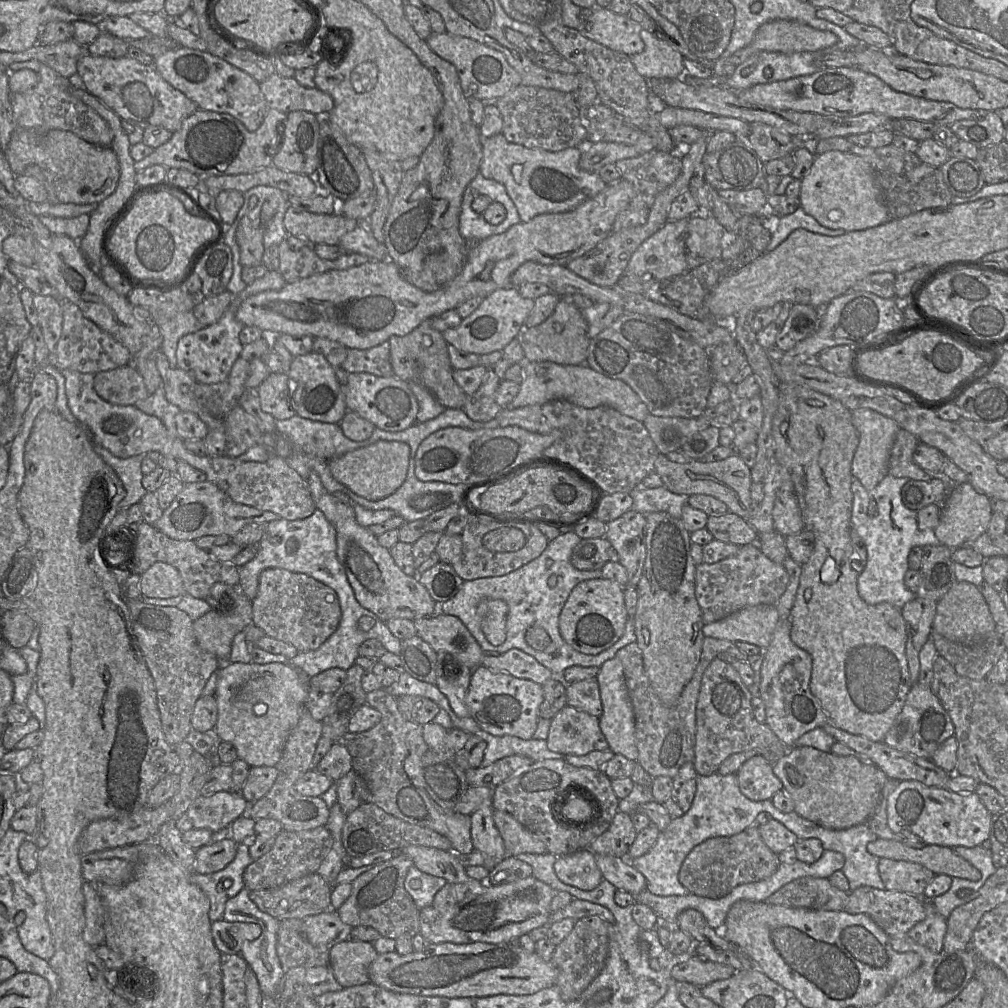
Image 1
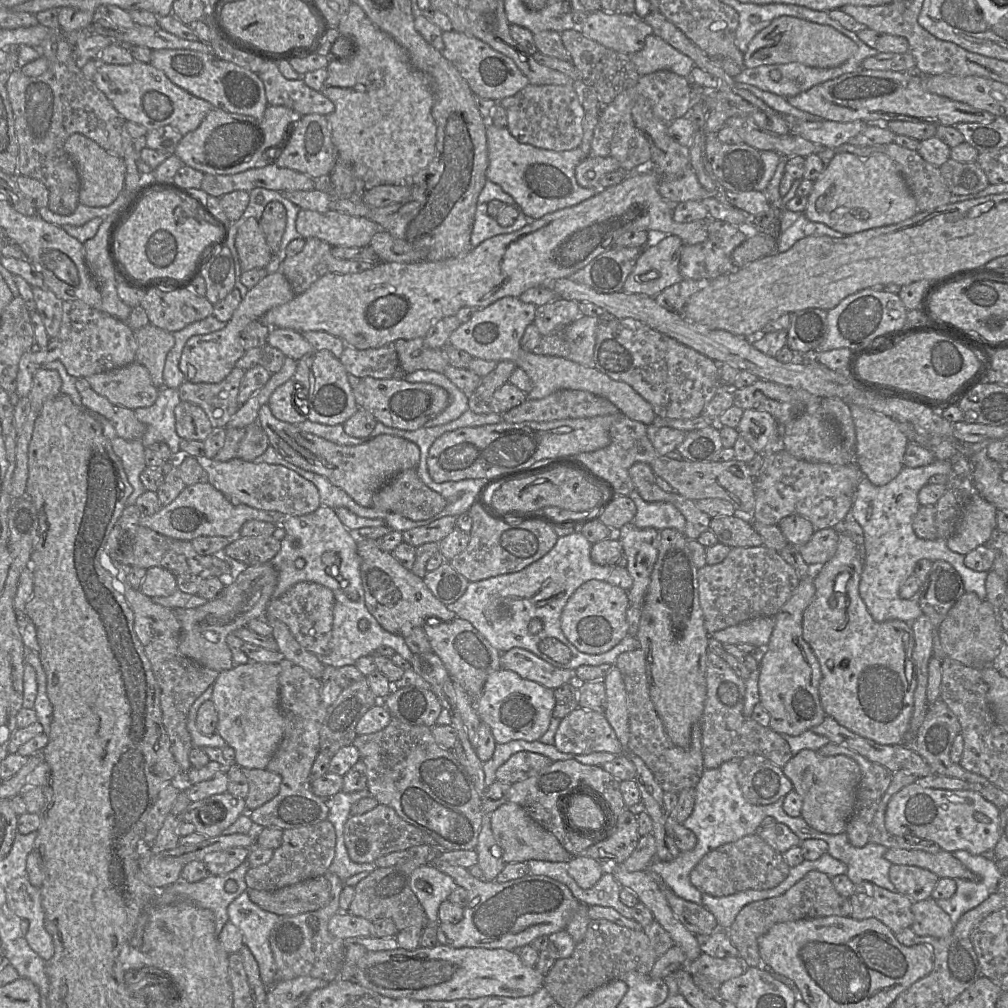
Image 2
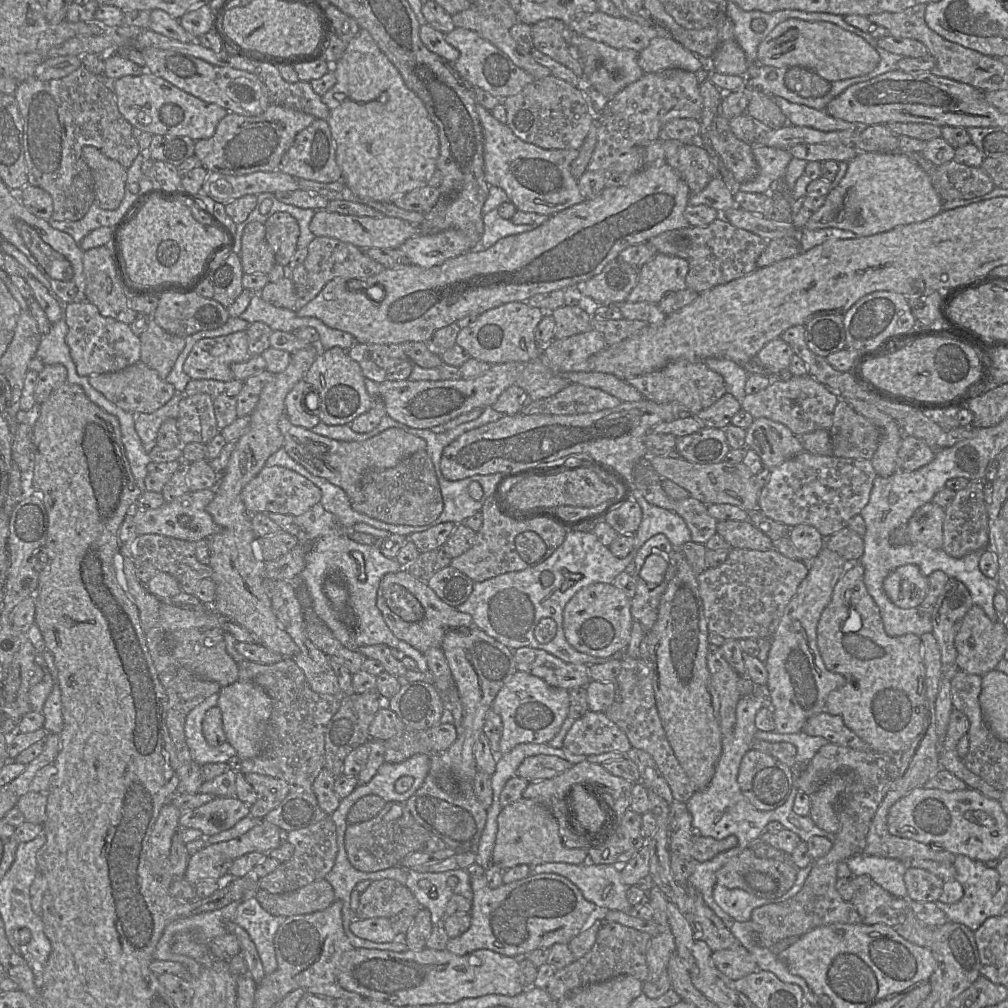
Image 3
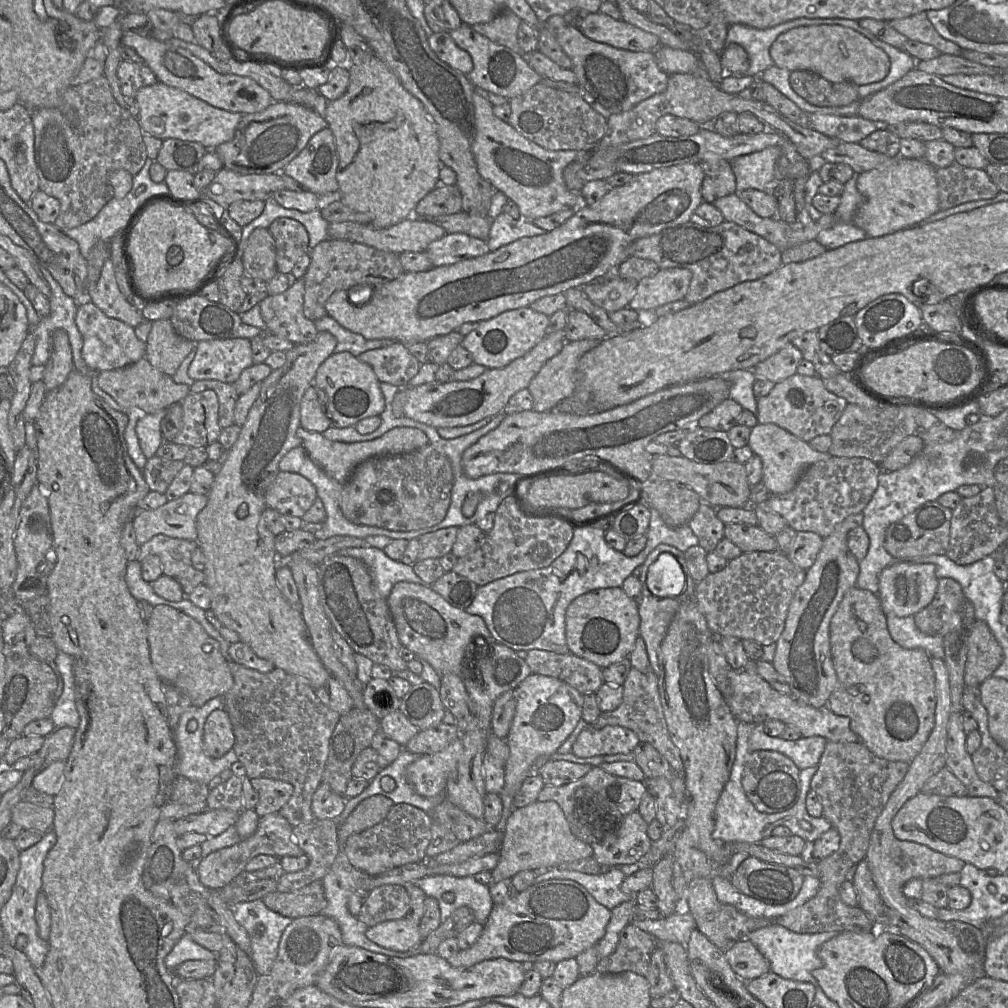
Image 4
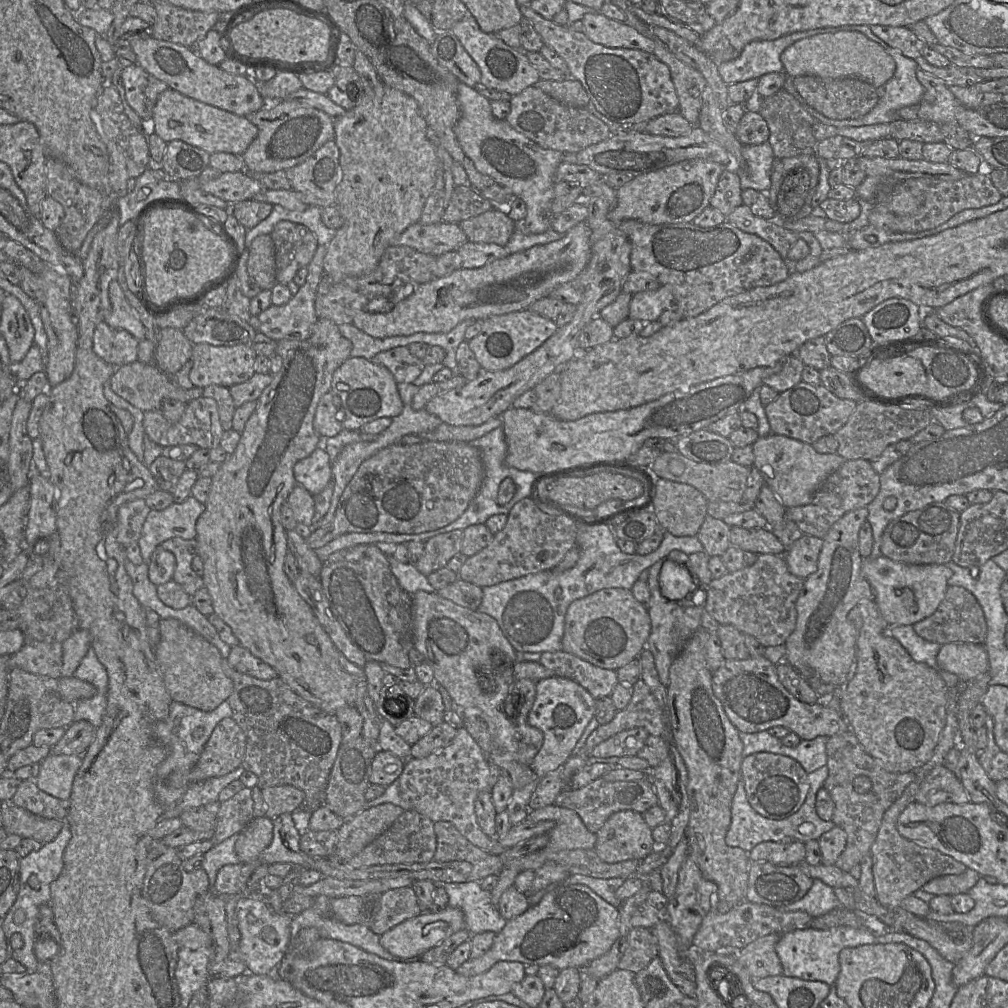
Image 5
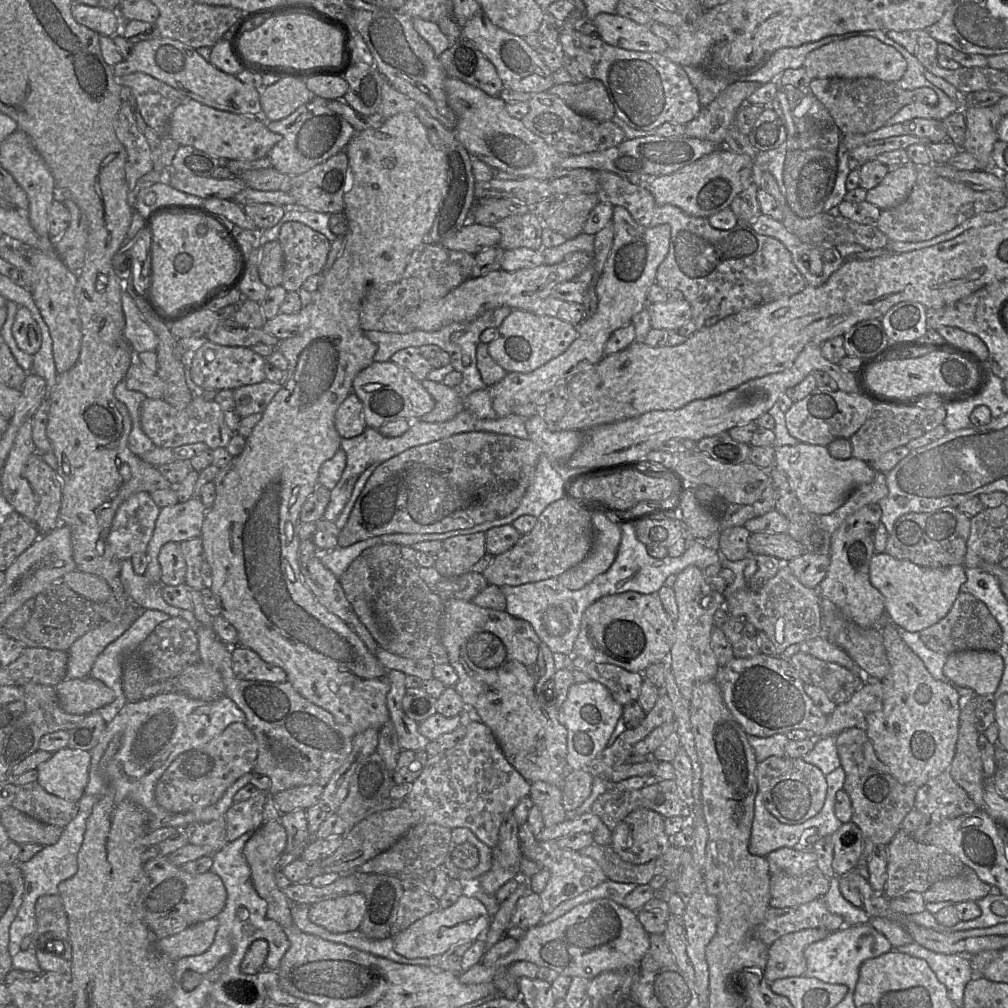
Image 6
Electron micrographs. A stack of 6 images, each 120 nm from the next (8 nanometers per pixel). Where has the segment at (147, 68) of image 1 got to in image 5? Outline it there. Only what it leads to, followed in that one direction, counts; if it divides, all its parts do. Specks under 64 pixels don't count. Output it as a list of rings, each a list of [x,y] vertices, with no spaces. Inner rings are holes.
[[[168,87],[163,91],[153,108],[148,129],[166,143],[182,140],[187,144],[205,150],[209,154],[226,152],[242,155],[258,134],[258,128],[249,116],[239,116],[215,106],[205,104]]]

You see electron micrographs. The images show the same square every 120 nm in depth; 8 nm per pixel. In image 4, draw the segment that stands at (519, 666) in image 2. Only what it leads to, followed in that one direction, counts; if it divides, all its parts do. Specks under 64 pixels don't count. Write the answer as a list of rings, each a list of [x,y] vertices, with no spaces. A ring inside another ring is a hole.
[[[532,649],[524,658],[532,674],[561,680],[581,694],[595,693],[603,684],[602,668],[572,653],[557,654]]]

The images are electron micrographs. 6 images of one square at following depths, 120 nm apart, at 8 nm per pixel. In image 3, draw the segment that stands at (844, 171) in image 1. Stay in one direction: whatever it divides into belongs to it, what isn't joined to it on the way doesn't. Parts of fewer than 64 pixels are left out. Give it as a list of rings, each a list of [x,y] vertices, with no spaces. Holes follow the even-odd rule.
[[[859,152],[848,162],[845,176],[836,187],[831,188],[825,196],[824,204],[812,213],[804,228],[838,228],[851,231],[860,237],[871,236],[892,230],[899,225],[925,221],[941,212],[942,202],[929,175],[903,152]]]

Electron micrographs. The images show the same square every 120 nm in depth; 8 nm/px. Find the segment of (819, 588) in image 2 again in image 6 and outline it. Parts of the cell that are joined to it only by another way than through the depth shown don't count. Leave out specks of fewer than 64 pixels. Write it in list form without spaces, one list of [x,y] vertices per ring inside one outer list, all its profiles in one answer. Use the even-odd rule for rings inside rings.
[[[886,623],[885,625],[879,626],[880,632],[883,637],[883,644],[886,652],[886,656],[888,662],[890,664],[890,669],[885,678],[881,681],[883,686],[883,699],[882,699],[882,707],[880,710],[877,710],[870,715],[867,716],[866,719],[866,734],[868,739],[870,740],[873,749],[875,751],[878,759],[886,766],[888,773],[899,783],[903,785],[913,786],[913,787],[921,787],[925,783],[927,783],[930,779],[937,777],[944,771],[947,771],[955,754],[956,742],[958,738],[958,726],[959,726],[959,714],[960,714],[960,706],[959,706],[959,694],[948,684],[936,680],[932,677],[932,675],[927,671],[921,659],[916,656],[908,646],[902,641],[898,634],[898,628],[892,623]]]

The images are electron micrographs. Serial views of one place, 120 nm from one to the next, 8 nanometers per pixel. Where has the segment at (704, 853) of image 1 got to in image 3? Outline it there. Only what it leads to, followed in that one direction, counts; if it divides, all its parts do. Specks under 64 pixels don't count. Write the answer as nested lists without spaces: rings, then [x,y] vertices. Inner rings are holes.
[[[746,848],[717,871],[716,884],[728,889],[741,889],[760,898],[776,899],[794,885],[798,870],[799,868],[787,862],[758,858],[751,849]]]

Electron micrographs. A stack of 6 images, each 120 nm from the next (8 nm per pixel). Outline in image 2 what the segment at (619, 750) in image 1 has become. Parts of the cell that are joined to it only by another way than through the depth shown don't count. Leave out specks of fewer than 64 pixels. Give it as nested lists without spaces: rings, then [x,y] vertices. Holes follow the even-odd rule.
[[[613,665],[603,680],[606,689],[606,709],[603,713],[616,733],[622,747],[628,750],[629,719],[627,693],[621,672]]]

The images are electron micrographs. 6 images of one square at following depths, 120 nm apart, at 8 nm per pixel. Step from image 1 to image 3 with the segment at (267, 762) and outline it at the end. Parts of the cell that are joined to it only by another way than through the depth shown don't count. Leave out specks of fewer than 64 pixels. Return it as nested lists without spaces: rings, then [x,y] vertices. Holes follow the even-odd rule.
[[[241,680],[221,687],[218,695],[216,706],[221,711],[226,741],[236,750],[240,760],[257,756],[268,741],[268,724],[272,712],[271,699],[257,684]]]

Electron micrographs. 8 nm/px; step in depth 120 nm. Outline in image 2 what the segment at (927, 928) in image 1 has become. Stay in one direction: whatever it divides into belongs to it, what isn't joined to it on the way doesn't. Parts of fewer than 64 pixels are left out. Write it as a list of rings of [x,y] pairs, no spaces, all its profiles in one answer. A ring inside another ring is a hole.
[[[932,897],[913,902],[913,923],[911,929],[919,936],[935,938],[948,937],[953,933],[954,924]]]

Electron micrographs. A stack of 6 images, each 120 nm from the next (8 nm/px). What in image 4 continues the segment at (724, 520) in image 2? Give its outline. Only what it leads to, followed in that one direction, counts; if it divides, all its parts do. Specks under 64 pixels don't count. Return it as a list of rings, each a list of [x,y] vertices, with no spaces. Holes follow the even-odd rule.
[[[725,524],[724,537],[738,546],[742,552],[775,551],[778,549],[775,537],[766,533],[758,525]]]

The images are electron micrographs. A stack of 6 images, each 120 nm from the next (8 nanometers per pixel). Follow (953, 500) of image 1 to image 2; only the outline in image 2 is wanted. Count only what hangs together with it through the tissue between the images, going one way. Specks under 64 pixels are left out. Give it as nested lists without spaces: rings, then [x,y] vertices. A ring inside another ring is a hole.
[[[975,490],[964,507],[955,532],[946,539],[947,547],[965,555],[980,545],[987,544],[997,528],[996,507]]]

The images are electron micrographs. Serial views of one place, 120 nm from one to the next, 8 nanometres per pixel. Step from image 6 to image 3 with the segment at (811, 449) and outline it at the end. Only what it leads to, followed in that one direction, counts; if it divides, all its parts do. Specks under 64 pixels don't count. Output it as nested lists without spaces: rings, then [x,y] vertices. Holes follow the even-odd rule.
[[[764,417],[755,418],[746,430],[745,445],[760,457],[763,467],[770,470],[804,451],[799,438],[788,427]]]

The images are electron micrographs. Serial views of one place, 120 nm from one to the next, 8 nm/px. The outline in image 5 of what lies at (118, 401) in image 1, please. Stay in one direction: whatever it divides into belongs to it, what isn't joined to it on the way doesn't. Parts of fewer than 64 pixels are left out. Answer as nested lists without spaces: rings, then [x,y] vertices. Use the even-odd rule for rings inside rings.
[[[134,361],[116,368],[109,379],[109,386],[118,396],[142,411],[161,410],[167,399],[190,402],[203,395],[203,388],[193,387],[184,389],[176,384],[173,377],[162,372],[154,363]]]

